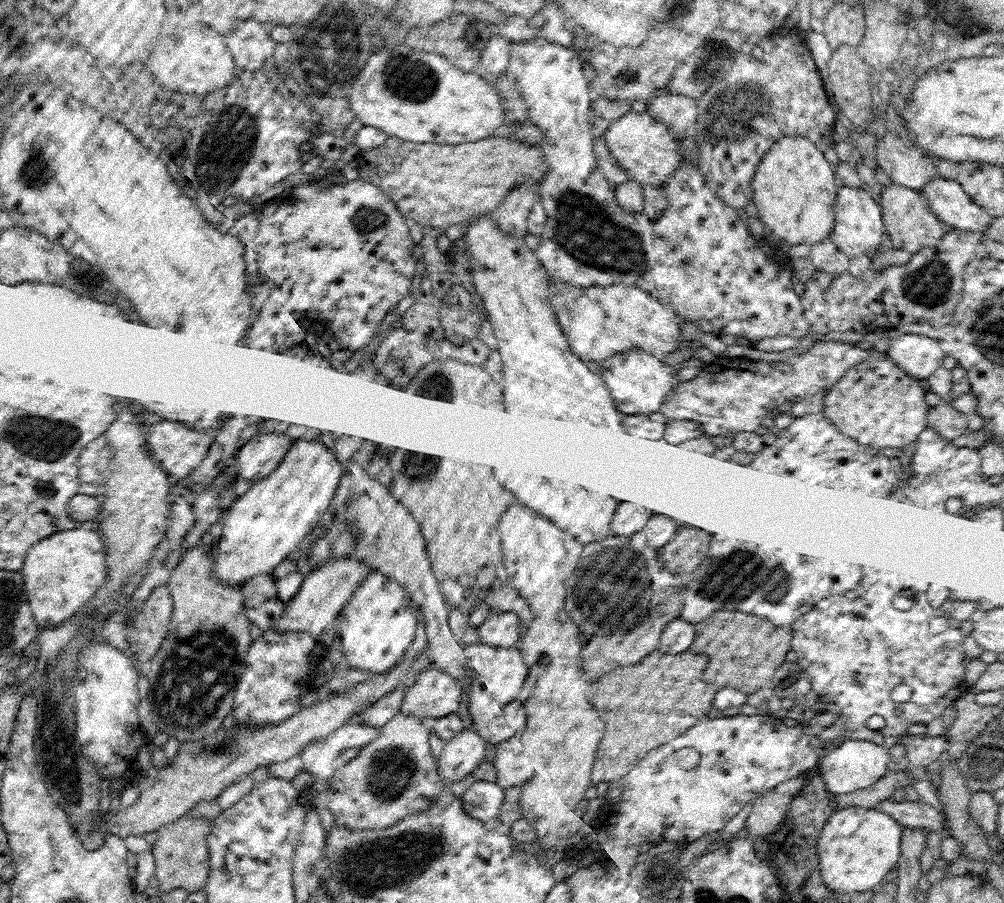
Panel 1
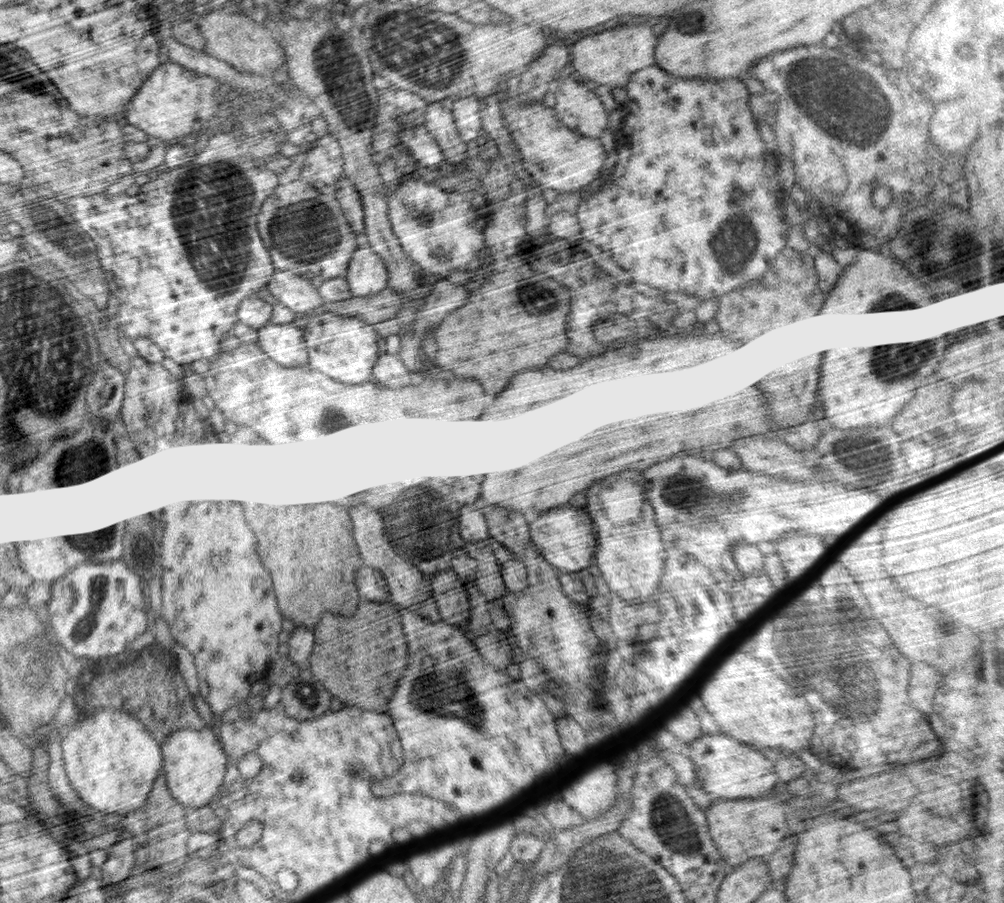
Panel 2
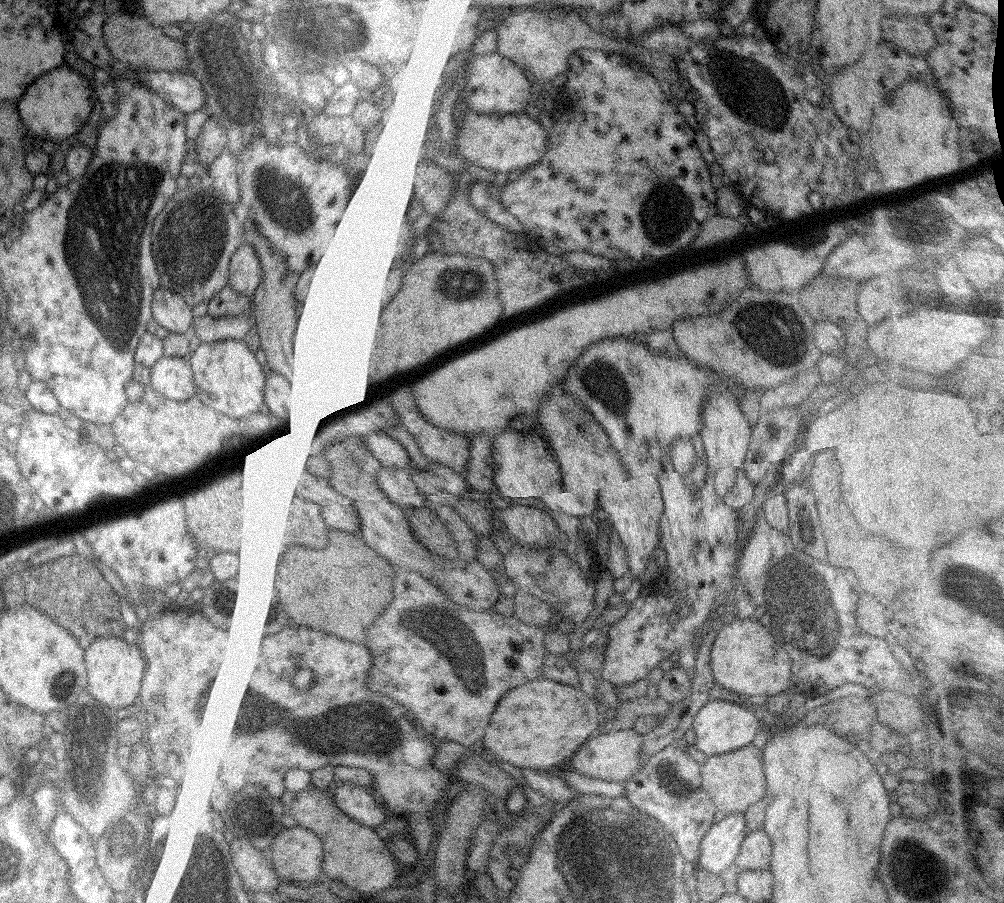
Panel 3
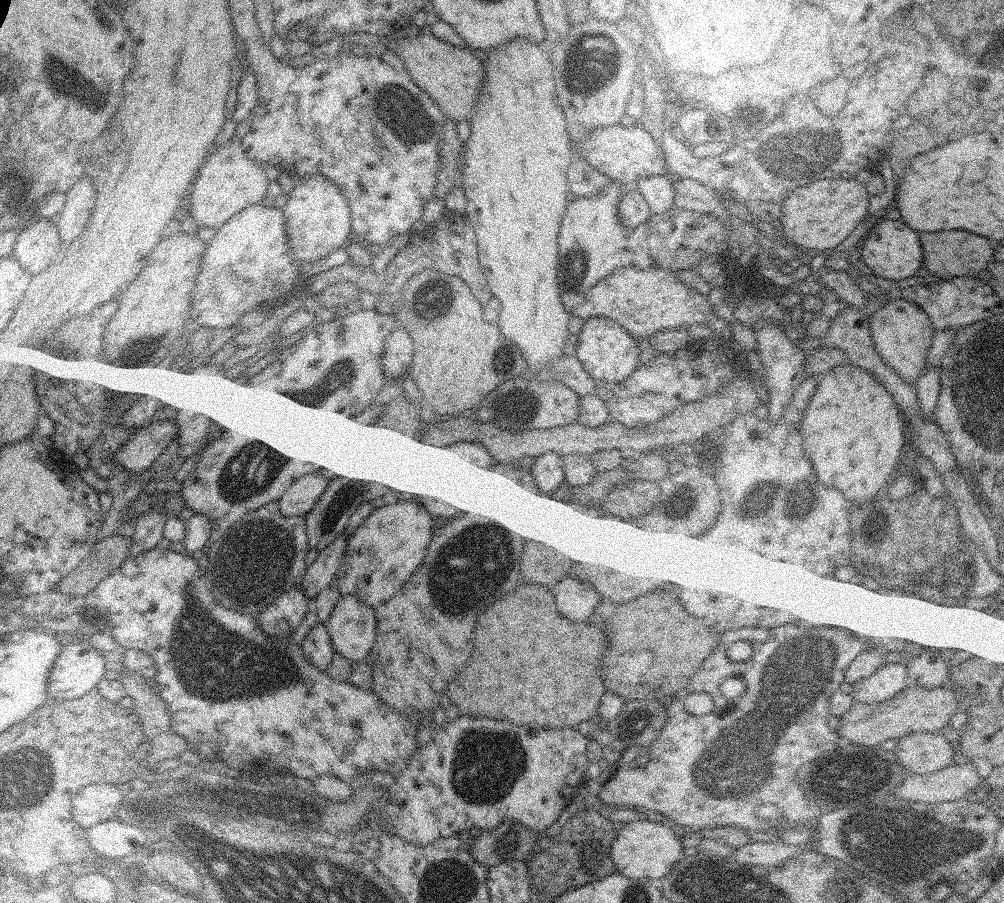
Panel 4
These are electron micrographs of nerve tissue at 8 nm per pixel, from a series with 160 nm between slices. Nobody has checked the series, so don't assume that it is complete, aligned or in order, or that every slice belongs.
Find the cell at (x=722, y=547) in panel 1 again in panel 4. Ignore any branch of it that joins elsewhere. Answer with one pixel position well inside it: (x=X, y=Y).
(x=775, y=527)

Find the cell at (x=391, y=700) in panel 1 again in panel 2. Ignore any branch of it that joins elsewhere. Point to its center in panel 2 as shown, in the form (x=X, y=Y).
(x=352, y=205)

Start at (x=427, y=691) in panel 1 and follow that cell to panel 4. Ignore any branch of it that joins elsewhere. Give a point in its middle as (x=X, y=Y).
(x=299, y=498)

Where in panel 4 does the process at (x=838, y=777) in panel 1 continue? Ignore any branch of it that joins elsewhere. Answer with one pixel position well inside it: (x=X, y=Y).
(x=644, y=850)

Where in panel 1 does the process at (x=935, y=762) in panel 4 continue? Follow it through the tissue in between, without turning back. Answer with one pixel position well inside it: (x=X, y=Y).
(x=1001, y=630)

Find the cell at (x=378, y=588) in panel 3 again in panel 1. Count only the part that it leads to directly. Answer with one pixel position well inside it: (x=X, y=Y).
(x=744, y=650)

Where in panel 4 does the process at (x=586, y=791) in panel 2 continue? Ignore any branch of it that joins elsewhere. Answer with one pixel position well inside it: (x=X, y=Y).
(x=902, y=329)

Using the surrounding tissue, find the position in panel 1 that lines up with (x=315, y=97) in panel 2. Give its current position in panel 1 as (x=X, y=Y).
(x=241, y=764)

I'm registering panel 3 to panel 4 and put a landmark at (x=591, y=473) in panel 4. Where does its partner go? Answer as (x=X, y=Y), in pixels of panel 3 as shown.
(x=397, y=484)

